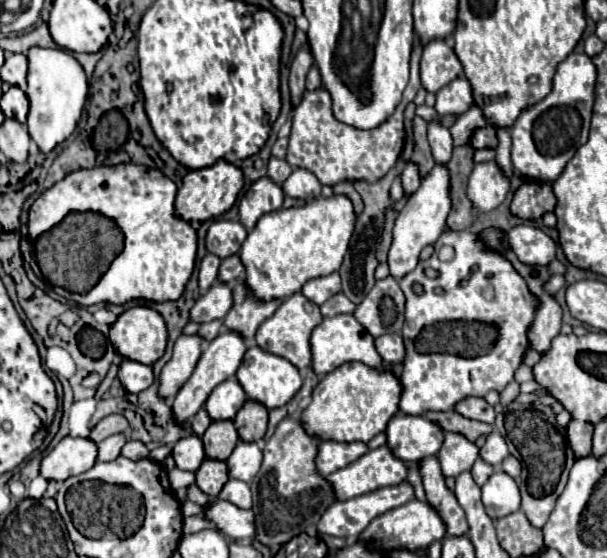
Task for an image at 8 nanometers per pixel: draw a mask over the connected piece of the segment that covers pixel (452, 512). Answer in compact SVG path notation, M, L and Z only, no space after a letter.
M426 457L420 461L420 473L424 479L424 491L428 503L438 511L440 519L446 523L446 537L460 537L468 533L468 523L462 507L458 505L454 493L444 485L440 465L436 457Z

